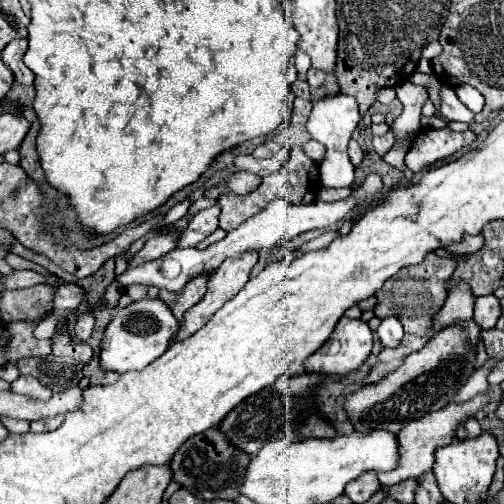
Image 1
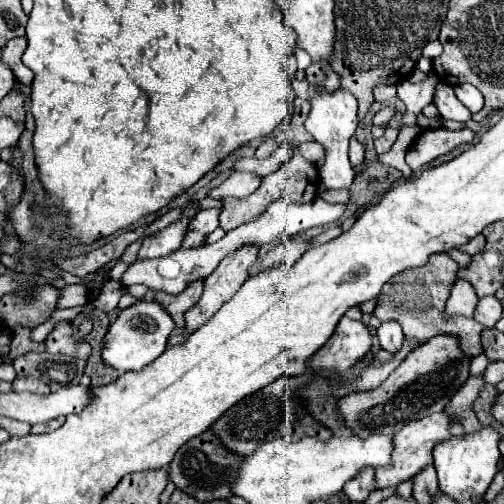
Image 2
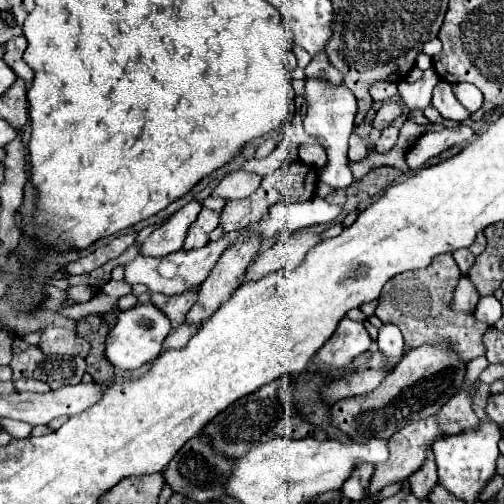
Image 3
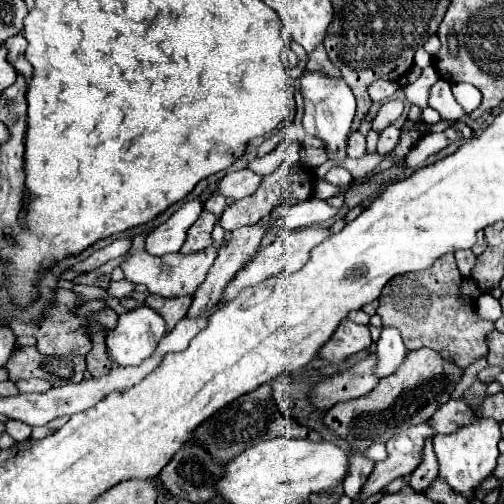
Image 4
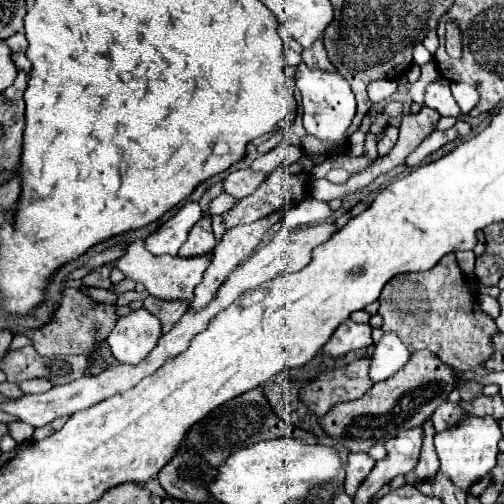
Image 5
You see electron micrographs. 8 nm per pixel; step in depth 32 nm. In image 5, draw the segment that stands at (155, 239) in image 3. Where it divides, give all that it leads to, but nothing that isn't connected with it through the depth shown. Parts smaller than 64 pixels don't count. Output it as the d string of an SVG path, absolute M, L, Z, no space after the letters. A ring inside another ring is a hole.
M188 202L178 210L176 216L172 216L166 224L162 224L148 240L146 240L146 250L152 254L170 254L176 256L180 246L186 242L188 232L192 226L202 218L202 210L196 202Z

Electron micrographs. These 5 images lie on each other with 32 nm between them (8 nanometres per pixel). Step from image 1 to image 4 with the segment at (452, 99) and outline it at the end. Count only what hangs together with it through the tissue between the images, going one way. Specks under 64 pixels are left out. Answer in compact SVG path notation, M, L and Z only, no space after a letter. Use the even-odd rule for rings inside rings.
M438 80L428 94L428 106L438 110L442 118L450 118L450 120L460 120L466 112L460 108L460 104L454 100L450 84L446 80Z

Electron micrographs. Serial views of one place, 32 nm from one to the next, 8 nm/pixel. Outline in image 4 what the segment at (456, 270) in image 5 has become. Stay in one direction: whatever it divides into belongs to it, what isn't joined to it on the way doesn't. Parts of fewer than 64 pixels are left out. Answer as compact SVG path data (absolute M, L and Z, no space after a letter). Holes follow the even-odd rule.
M454 254L442 256L428 270L418 274L394 276L382 290L378 302L378 314L382 316L384 326L396 328L408 350L432 348L440 352L446 360L452 360L456 366L466 370L472 362L488 356L486 336L494 330L494 322L480 320L476 314L476 304L464 304L460 298L462 274L456 266Z

